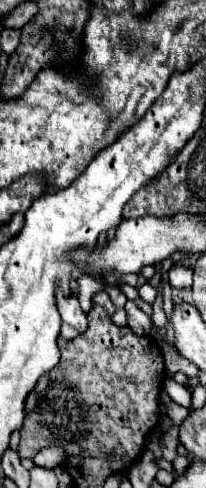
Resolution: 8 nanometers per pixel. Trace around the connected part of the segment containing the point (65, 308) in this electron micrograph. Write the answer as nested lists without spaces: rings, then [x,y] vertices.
[[[70,296],[70,298],[62,298],[62,302],[58,302],[58,310],[62,314],[62,320],[66,324],[70,324],[72,328],[76,328],[80,334],[86,332],[86,314],[82,312],[80,304],[78,304],[78,298],[76,296]]]

